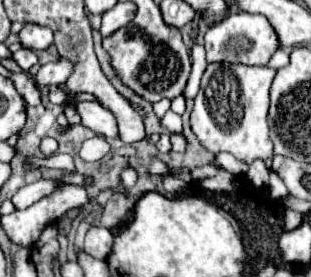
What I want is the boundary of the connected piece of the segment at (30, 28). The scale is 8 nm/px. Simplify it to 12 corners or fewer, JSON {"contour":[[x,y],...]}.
{"contour":[[25,23],[19,41],[39,51],[53,43],[49,27]]}

